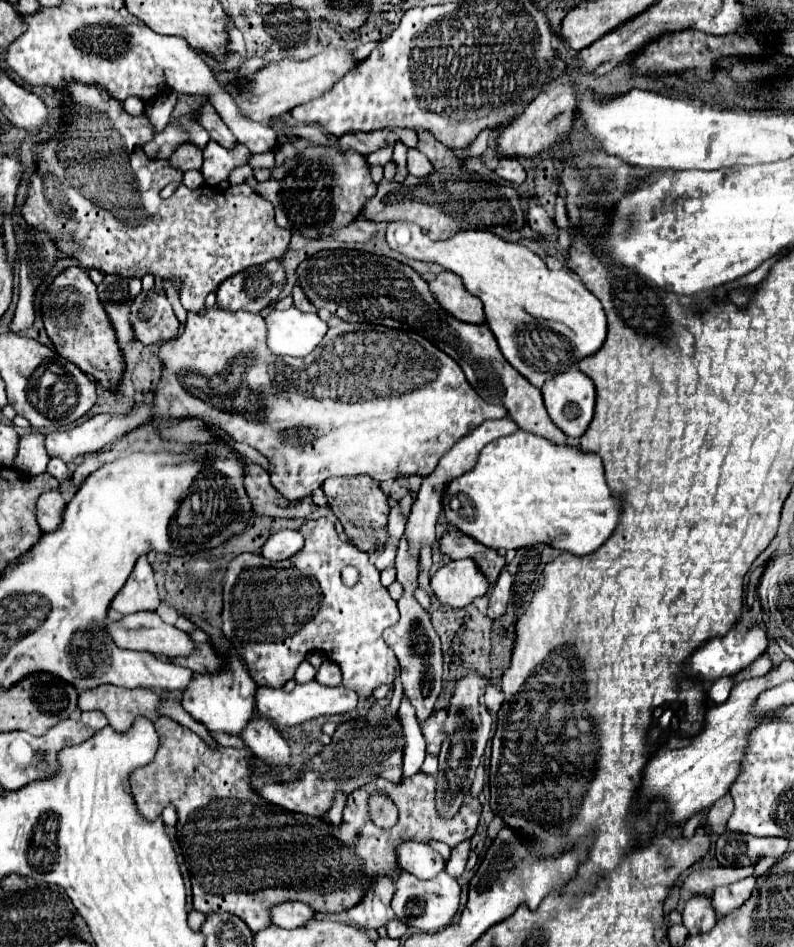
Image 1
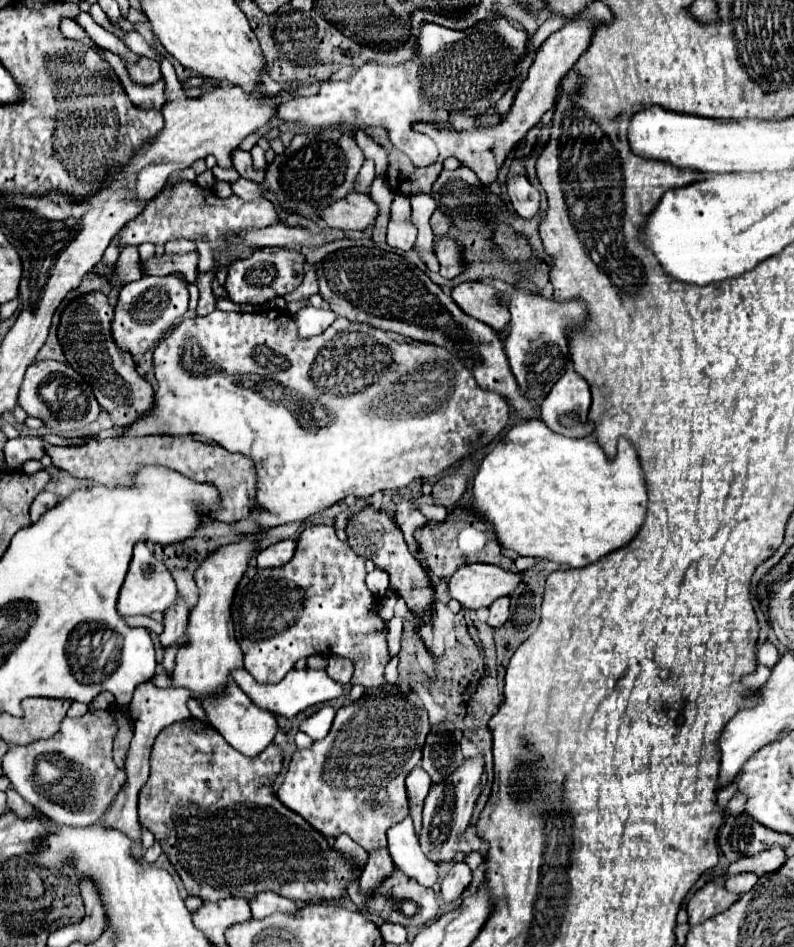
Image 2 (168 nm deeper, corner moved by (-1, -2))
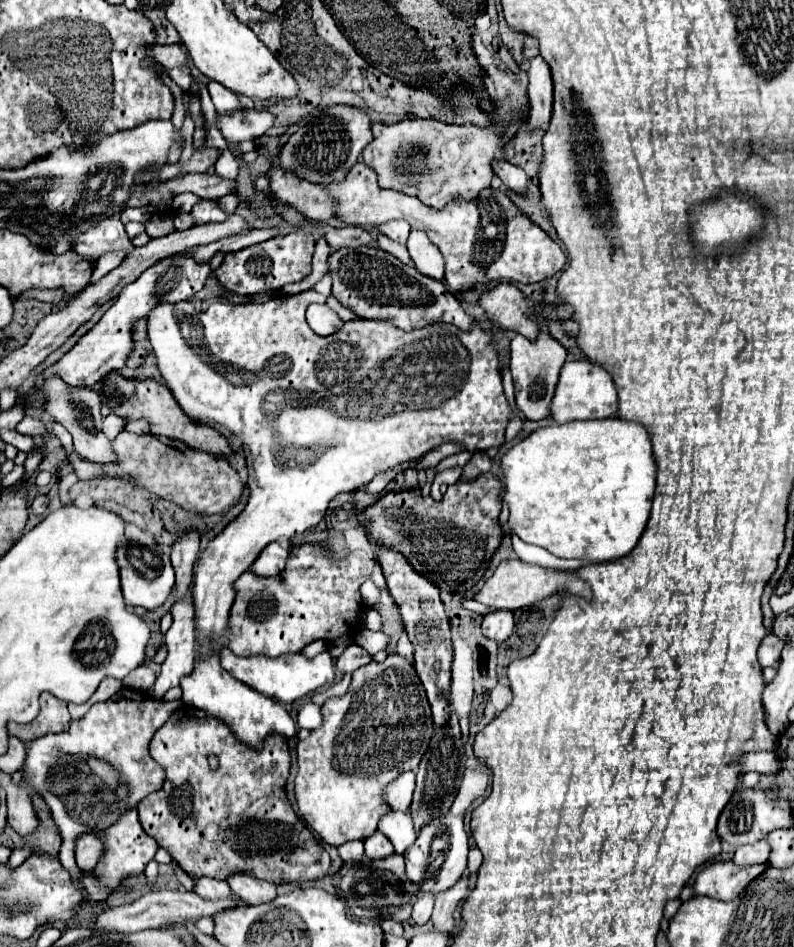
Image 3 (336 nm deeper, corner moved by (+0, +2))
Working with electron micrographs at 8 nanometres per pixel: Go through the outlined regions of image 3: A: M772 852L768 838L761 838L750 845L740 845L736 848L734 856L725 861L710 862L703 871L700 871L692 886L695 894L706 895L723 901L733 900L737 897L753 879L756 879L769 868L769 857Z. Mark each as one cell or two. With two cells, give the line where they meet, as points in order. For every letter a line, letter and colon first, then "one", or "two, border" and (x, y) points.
A: two, border (731, 860), (739, 865), (767, 862)

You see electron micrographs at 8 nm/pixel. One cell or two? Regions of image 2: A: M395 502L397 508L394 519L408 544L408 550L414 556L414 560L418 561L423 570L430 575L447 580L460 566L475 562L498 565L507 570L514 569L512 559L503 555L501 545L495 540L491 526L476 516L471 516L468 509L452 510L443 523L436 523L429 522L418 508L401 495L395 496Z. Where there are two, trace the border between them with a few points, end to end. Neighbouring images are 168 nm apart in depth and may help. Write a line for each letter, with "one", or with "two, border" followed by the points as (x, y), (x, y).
A: two, border (428, 521), (413, 535), (429, 571)

